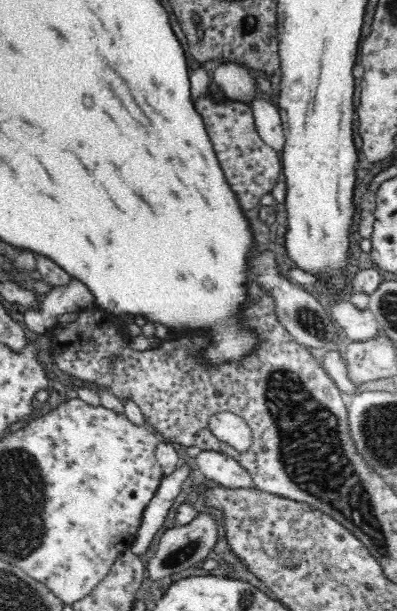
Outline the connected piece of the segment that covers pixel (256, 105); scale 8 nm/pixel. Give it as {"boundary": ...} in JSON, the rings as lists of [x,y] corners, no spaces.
{"boundary":[[[259,96],[248,100],[247,104],[253,115],[257,134],[262,138],[262,141],[272,149],[282,151],[285,135],[278,107]]]}

